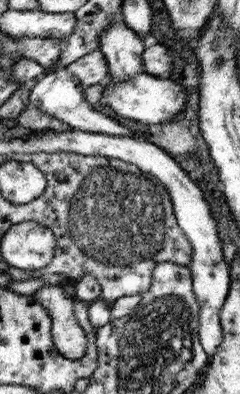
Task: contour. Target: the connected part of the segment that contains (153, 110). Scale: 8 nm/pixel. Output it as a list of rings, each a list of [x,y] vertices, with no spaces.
[[[148,72],[136,75],[130,80],[113,80],[108,76],[103,96],[109,96],[108,104],[118,115],[129,120],[146,124],[164,124],[175,118],[178,112],[186,108],[188,96],[184,87],[171,79],[152,76]]]

